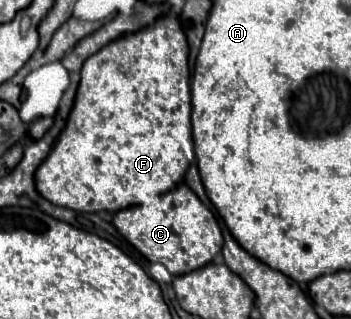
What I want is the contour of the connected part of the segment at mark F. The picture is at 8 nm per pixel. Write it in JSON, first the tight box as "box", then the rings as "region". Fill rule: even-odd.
{"box":[35,16,195,212],"region":[[[161,16],[151,26],[143,28],[143,30],[137,30],[137,32],[129,32],[129,36],[121,36],[121,40],[113,40],[113,44],[107,44],[105,48],[101,48],[101,52],[95,52],[93,56],[89,56],[89,60],[85,60],[85,64],[81,68],[81,82],[79,82],[79,88],[77,88],[77,94],[75,94],[75,104],[73,104],[73,110],[71,110],[71,114],[67,118],[67,124],[61,130],[59,138],[55,140],[49,156],[35,170],[35,188],[37,188],[37,192],[45,200],[49,200],[51,204],[71,208],[71,210],[77,210],[77,212],[101,212],[101,210],[117,212],[121,208],[141,204],[149,196],[165,194],[167,190],[181,184],[189,164],[195,160],[193,140],[191,140],[191,92],[189,92],[189,80],[191,80],[191,74],[189,74],[189,44],[187,44],[187,36],[183,32],[179,16]]]}

